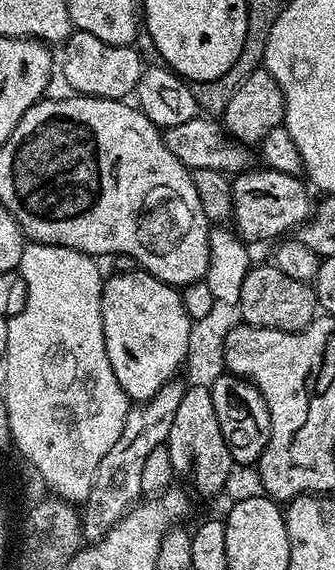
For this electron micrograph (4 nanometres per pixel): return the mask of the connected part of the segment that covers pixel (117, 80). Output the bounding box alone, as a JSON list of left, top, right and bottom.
[61,30,145,99]

